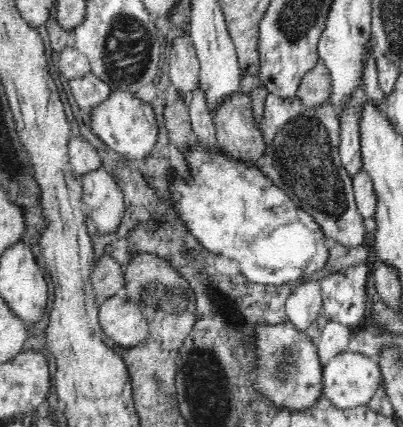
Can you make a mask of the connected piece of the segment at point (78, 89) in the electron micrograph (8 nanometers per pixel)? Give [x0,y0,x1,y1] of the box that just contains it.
[70,72,112,112]

